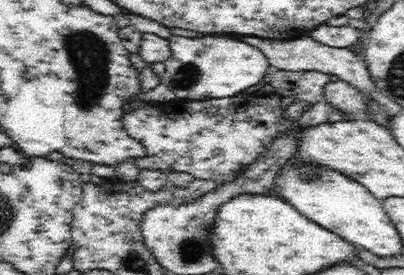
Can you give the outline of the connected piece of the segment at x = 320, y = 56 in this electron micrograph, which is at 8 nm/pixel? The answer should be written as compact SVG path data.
M308 35L303 38L298 38L297 40L290 40L290 42L280 42L280 40L270 40L268 38L254 38L254 36L250 36L250 38L242 36L240 40L258 46L258 48L266 54L269 64L272 64L272 67L275 67L275 70L316 70L318 72L326 73L327 75L334 74L340 79L349 82L352 86L355 86L365 99L372 100L370 90L376 88L376 86L370 76L367 62L360 60L358 55L350 51L348 47L334 48L326 46L320 42L314 41Z

